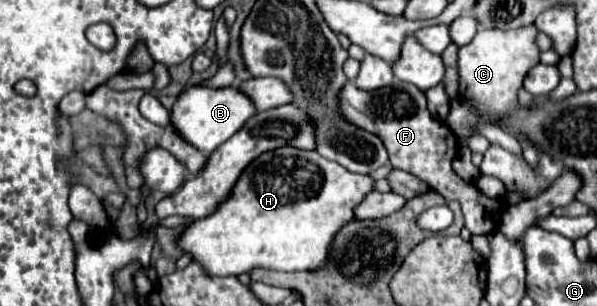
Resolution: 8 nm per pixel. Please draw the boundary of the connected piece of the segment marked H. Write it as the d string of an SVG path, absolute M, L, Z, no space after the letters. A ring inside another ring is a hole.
M293 146L277 148L253 160L235 184L231 198L211 216L187 226L177 244L183 252L191 252L193 260L201 260L211 276L239 276L243 272L251 272L253 268L271 268L281 272L317 270L325 266L335 234L355 220L355 208L373 188L375 180L371 176L353 174L317 152Z

